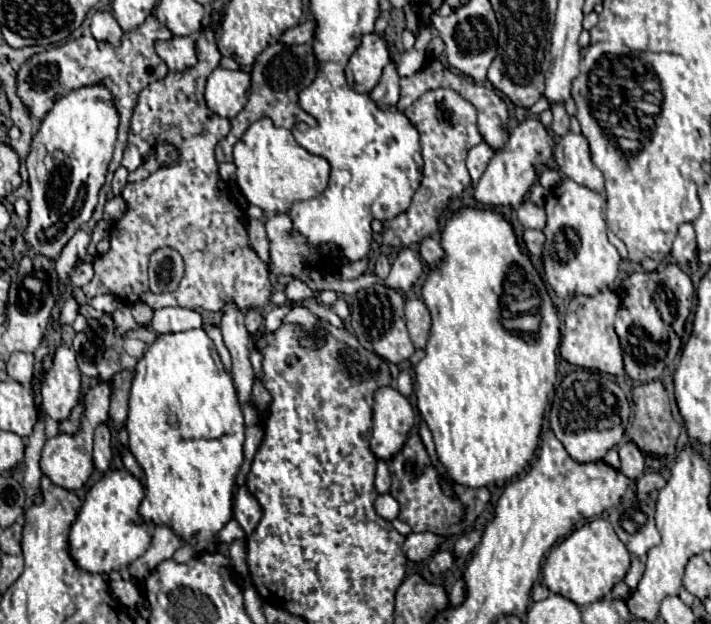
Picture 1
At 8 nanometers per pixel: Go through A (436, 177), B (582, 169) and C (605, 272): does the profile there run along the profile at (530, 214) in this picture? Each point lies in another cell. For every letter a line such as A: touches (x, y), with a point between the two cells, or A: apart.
A: apart
B: apart
C: touches (546, 219)

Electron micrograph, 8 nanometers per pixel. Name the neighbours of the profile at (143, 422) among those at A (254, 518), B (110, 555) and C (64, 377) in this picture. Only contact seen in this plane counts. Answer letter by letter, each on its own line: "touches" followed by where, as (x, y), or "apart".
A: touches (232, 504)
B: touches (139, 507)
C: apart

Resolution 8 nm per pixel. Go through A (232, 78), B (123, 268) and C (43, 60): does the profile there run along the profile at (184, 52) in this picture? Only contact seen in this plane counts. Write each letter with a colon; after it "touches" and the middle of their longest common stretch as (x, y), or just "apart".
A: apart
B: touches (189, 64)
C: touches (159, 55)

